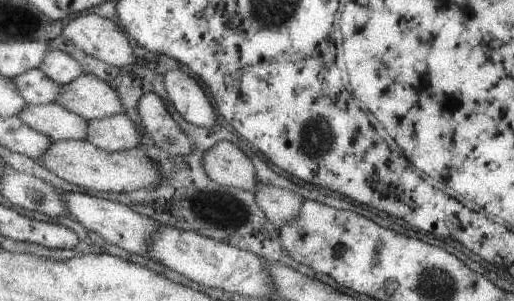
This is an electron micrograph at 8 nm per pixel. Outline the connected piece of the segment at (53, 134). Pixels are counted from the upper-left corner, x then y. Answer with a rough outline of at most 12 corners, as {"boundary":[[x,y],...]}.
{"boundary":[[52,103],[19,116],[54,141],[88,141],[88,121]]}

